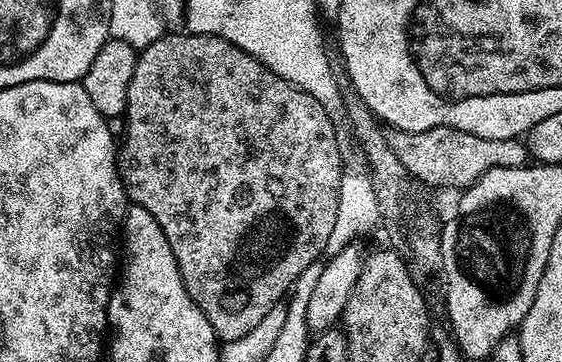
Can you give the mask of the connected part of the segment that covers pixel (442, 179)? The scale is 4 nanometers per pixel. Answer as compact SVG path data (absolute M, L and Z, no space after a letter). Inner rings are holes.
M438 126L425 132L388 129L386 133L388 144L401 164L417 180L429 186L448 186L462 191L493 168L517 168L529 162L527 147L519 138L489 140L448 126Z

